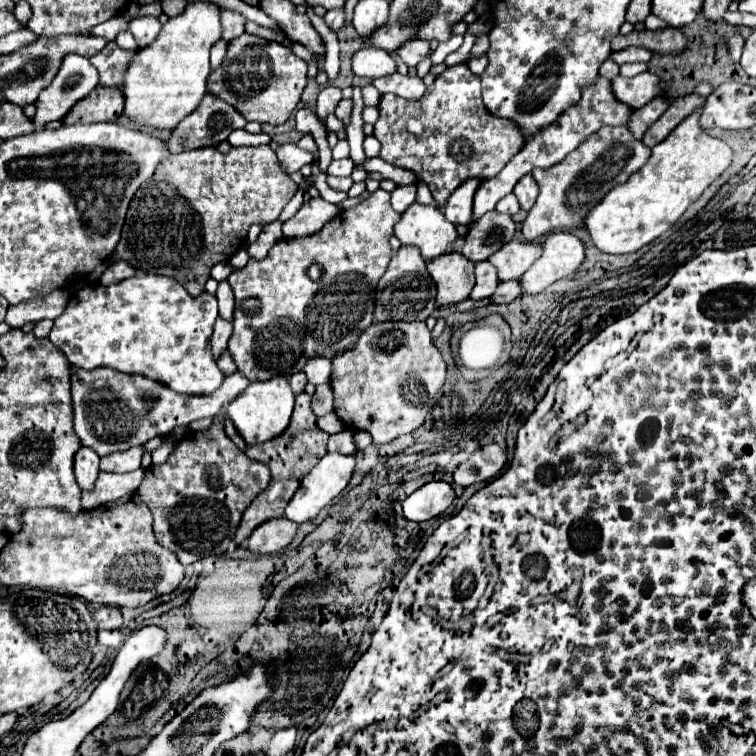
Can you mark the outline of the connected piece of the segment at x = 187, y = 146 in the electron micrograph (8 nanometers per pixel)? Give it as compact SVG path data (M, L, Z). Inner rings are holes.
M207 92L201 100L201 106L181 120L173 130L169 138L169 152L177 154L205 146L217 146L225 142L233 130L243 128L245 124L245 118L241 118L233 106L213 98L213 94Z

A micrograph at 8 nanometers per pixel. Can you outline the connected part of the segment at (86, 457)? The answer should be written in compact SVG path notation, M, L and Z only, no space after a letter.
M79 448L75 456L75 476L83 492L91 492L99 476L99 456L89 448Z

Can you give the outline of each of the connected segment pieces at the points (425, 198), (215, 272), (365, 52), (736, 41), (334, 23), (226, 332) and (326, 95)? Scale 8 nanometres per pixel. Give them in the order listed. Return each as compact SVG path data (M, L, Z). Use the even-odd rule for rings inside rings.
M417 182L417 186L419 186L419 190L417 190L417 192L419 192L419 194L417 194L417 202L427 204L427 206L437 206L437 202L433 200L427 184L425 184L425 182Z
M218 263L210 271L210 276L218 282L226 280L233 272L233 268L229 263Z
M371 46L361 48L353 56L353 72L363 78L383 78L397 72L397 62L385 52Z
M735 32L731 36L731 40L729 40L729 56L731 56L733 62L739 62L741 52L743 52L743 42L745 42L745 38L743 38L741 32Z
M337 8L337 10L327 12L327 14L325 14L325 22L337 32L337 30L345 24L345 10L339 10L339 8Z
M219 318L217 324L215 324L213 338L211 338L213 358L215 358L215 360L219 360L219 356L225 352L227 342L229 342L229 338L231 338L231 332L233 332L233 324L231 324L231 322L225 322L223 318Z
M323 86L317 98L317 114L329 114L335 110L337 102L341 100L341 90L335 86Z

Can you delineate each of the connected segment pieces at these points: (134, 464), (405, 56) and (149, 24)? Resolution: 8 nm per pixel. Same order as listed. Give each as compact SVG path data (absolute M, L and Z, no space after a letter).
M141 446L133 448L133 450L125 450L125 454L109 454L101 458L101 472L117 472L117 474L125 474L125 472L133 472L141 466L141 456L143 450Z
M415 40L407 46L401 46L401 50L397 54L409 68L415 68L429 54L429 44L421 42L421 40Z
M141 16L141 18L133 18L131 24L129 24L129 32L135 36L139 48L145 48L149 46L157 34L161 30L161 22L153 16Z

